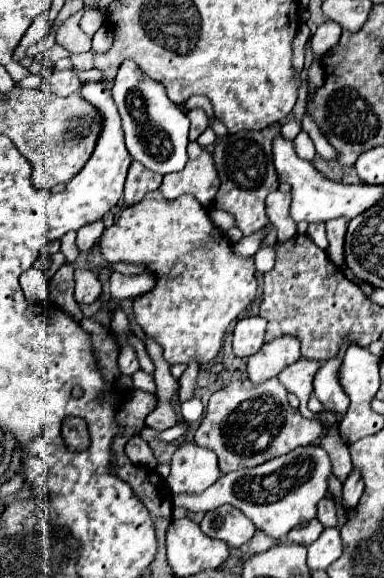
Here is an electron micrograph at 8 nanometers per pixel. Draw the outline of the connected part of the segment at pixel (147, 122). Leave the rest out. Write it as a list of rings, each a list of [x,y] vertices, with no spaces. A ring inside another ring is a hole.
[[[123,60],[113,80],[113,100],[123,120],[125,144],[133,160],[157,174],[183,170],[187,164],[187,132],[189,118],[169,100],[163,84],[151,80],[133,60]]]

